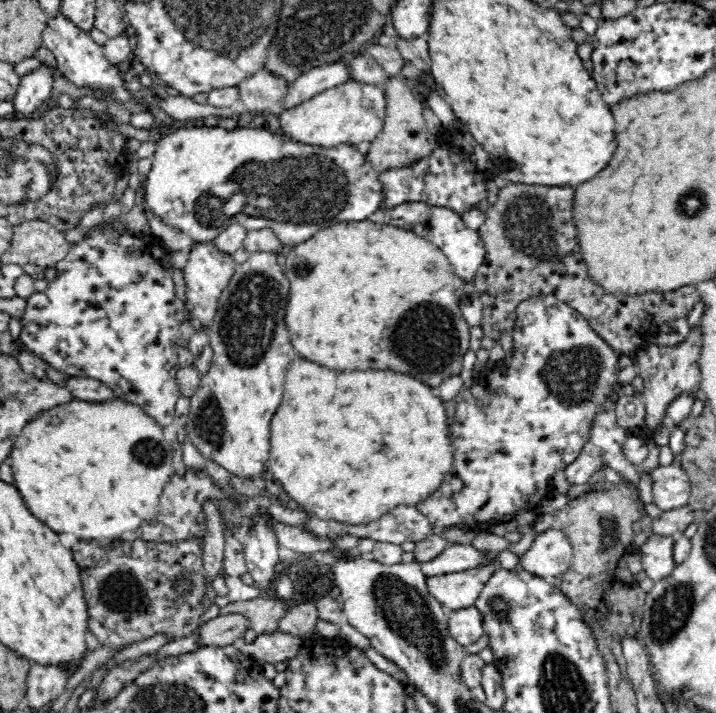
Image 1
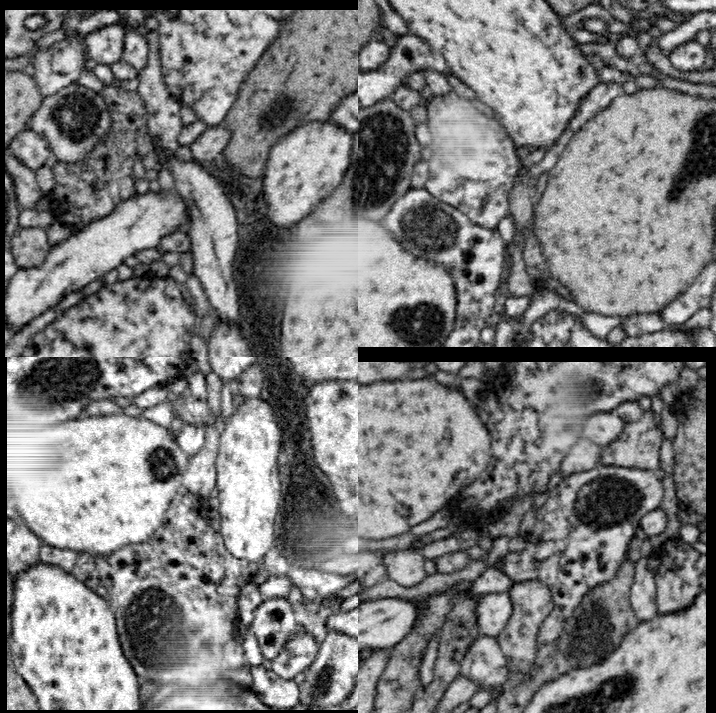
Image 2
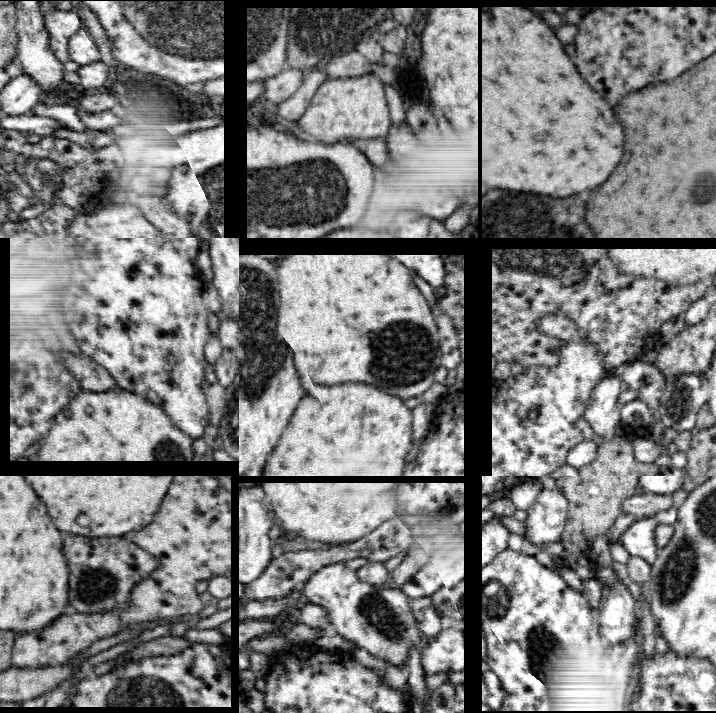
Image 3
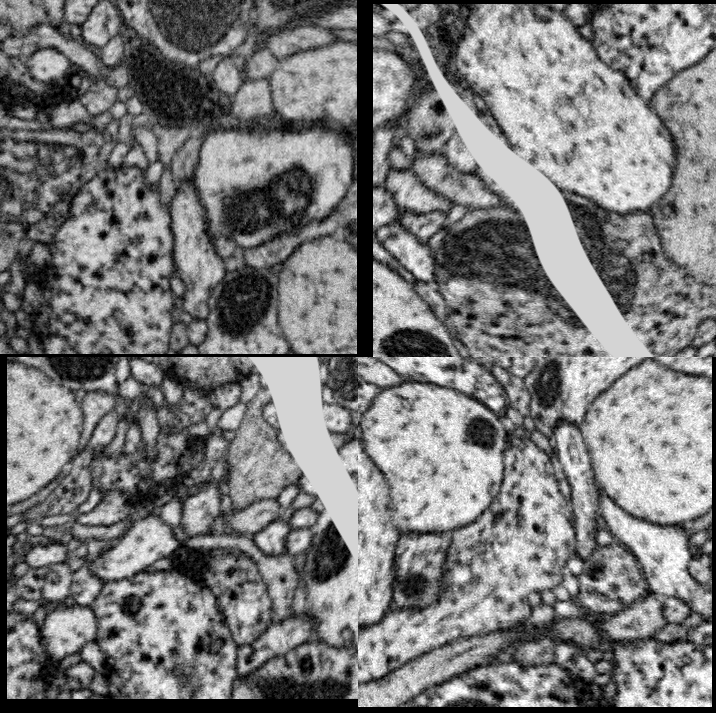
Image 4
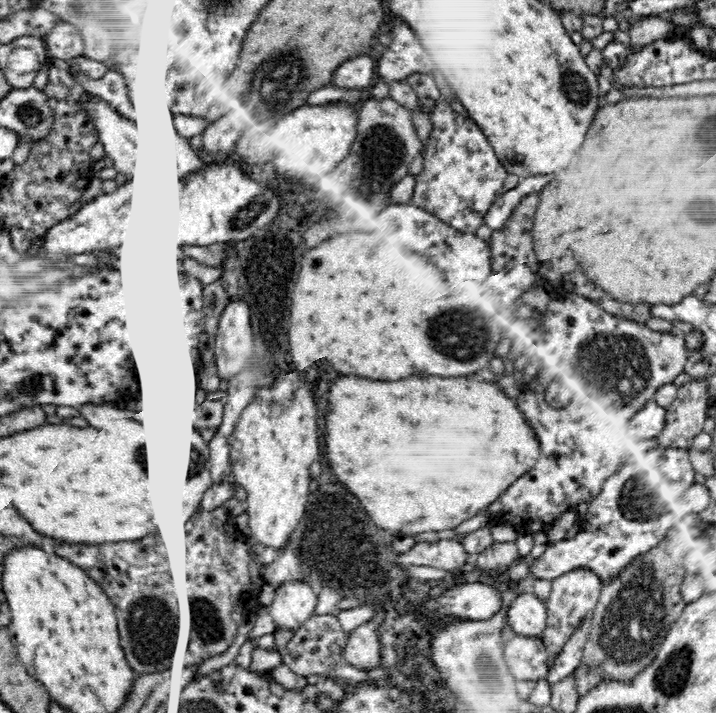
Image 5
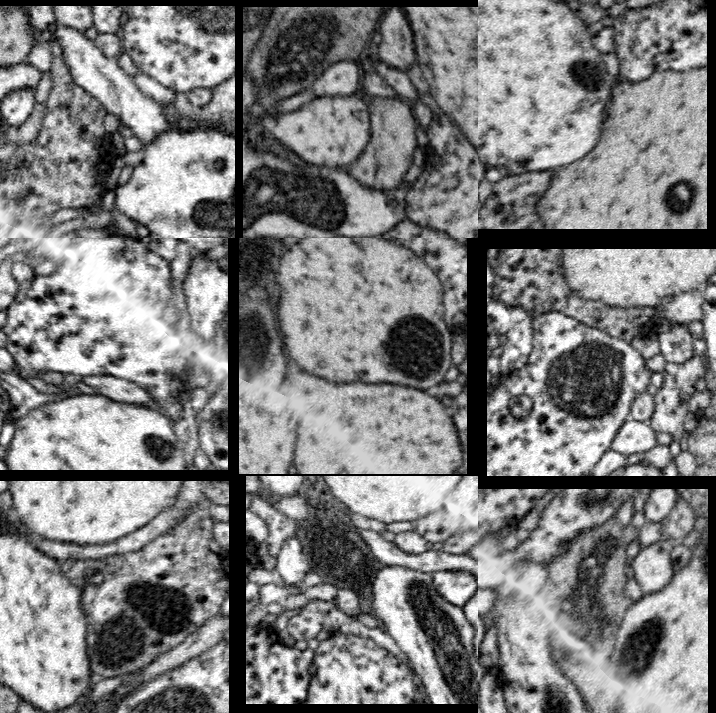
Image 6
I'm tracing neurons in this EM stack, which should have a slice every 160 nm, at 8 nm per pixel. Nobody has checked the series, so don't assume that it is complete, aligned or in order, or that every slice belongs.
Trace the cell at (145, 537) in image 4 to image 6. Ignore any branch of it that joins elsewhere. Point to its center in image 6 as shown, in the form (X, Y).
(457, 587)

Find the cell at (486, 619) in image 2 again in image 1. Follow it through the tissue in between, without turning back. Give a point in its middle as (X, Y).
(465, 626)

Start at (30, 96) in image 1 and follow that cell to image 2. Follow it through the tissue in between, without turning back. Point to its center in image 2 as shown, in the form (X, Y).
(30, 148)

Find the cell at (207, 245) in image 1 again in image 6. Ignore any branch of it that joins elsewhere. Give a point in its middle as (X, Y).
(208, 289)

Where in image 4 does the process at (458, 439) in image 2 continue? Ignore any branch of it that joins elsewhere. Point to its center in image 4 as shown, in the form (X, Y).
(660, 445)

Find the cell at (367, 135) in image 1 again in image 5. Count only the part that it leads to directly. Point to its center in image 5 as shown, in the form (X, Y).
(310, 143)

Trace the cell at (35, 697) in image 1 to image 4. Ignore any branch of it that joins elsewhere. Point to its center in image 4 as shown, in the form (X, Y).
(521, 542)

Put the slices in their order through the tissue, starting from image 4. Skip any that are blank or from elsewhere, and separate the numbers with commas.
4, 3, 1, 6, 5, 2

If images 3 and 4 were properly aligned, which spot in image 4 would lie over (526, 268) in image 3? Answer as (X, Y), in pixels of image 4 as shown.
(509, 287)

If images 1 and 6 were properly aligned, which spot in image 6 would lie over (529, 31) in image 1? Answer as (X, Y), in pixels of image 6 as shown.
(520, 20)

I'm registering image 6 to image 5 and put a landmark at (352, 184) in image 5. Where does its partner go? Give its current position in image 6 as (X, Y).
(360, 195)

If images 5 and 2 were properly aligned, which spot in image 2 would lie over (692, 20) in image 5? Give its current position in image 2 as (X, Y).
(700, 9)

